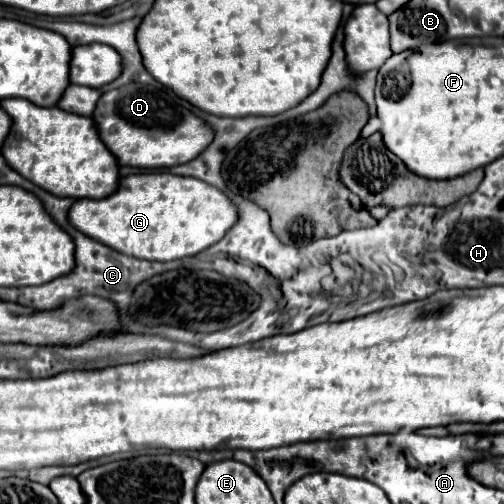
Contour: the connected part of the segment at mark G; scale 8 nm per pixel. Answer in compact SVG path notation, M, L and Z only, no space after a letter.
M148 172L148 174L130 174L118 180L116 192L100 200L76 200L68 210L68 222L84 236L100 240L108 244L108 248L118 250L122 254L142 258L142 260L156 260L168 262L186 256L194 256L204 248L216 244L226 230L236 222L236 206L214 186L200 182L198 178L176 176L170 172Z

